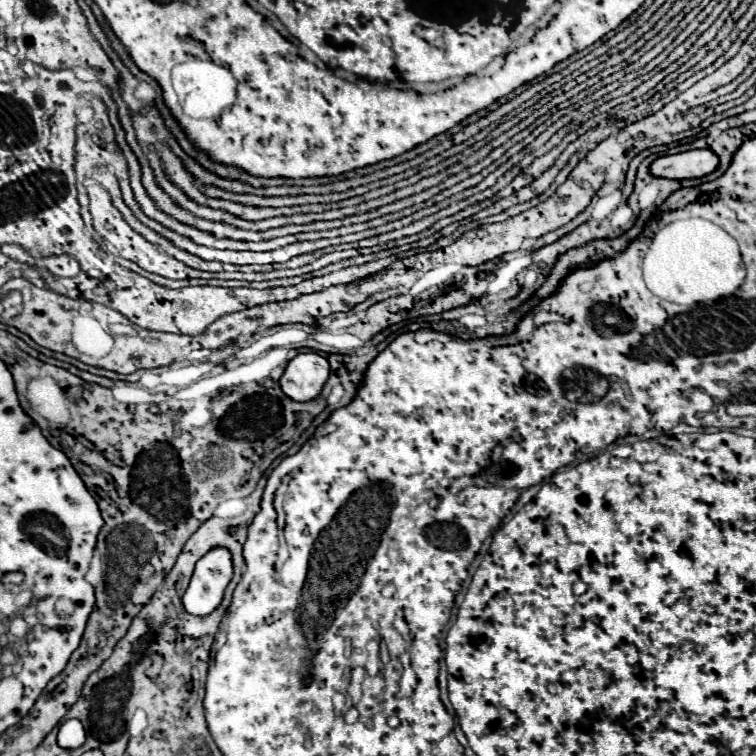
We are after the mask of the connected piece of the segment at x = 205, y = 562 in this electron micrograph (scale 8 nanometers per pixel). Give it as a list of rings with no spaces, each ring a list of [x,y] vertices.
[[[224,547],[210,549],[198,563],[192,575],[192,581],[182,597],[184,609],[192,615],[212,613],[222,597],[224,589],[232,579],[232,555]]]

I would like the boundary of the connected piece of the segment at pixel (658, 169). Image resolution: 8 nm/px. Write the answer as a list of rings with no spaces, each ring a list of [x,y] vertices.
[[[694,149],[676,155],[664,155],[652,161],[650,173],[662,179],[698,179],[718,167],[718,157],[708,149]]]

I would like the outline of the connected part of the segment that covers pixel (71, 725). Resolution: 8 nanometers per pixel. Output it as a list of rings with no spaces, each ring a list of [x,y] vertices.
[[[68,719],[62,723],[60,731],[58,731],[58,745],[64,749],[78,749],[82,747],[86,741],[86,733],[80,721],[76,719]]]

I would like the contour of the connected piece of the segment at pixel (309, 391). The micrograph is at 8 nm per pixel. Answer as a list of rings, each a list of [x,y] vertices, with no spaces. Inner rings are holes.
[[[300,353],[288,363],[280,379],[280,387],[290,399],[304,403],[320,395],[328,375],[330,363],[322,355]]]

